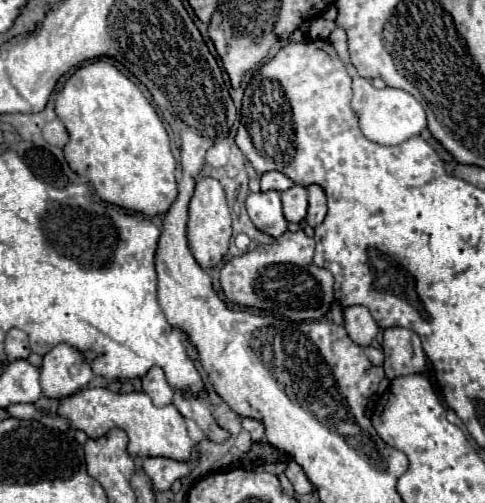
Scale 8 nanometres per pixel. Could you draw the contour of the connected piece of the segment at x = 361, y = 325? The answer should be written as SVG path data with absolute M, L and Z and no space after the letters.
M355 305L355 307L343 309L343 315L345 315L345 329L357 345L361 347L369 345L373 337L379 333L379 325L373 321L373 315L369 313L369 309Z

